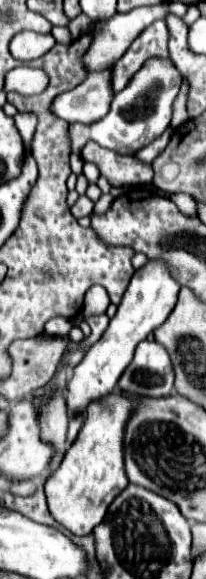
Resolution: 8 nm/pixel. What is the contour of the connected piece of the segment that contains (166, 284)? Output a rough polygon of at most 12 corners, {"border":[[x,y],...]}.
{"border":[[160,262],[136,270],[116,316],[74,368],[72,414],[116,390],[138,342],[174,310]]}

